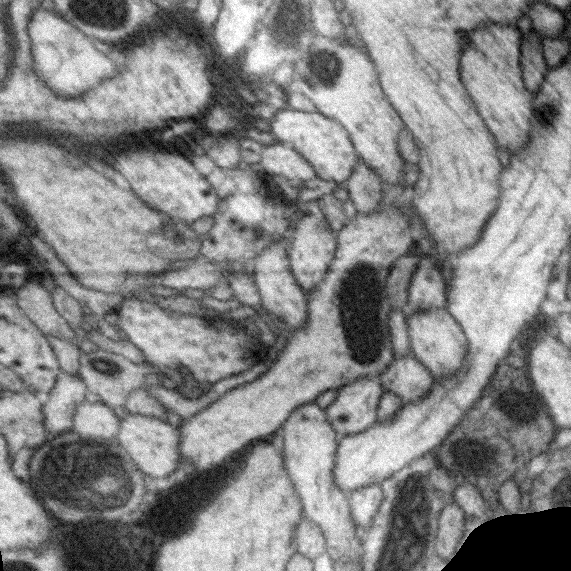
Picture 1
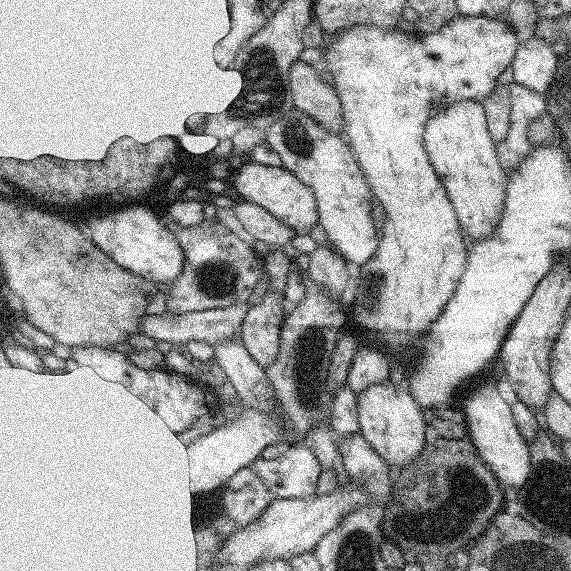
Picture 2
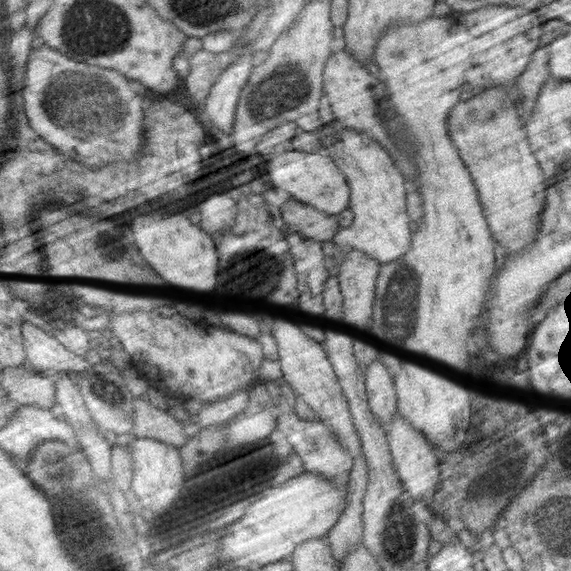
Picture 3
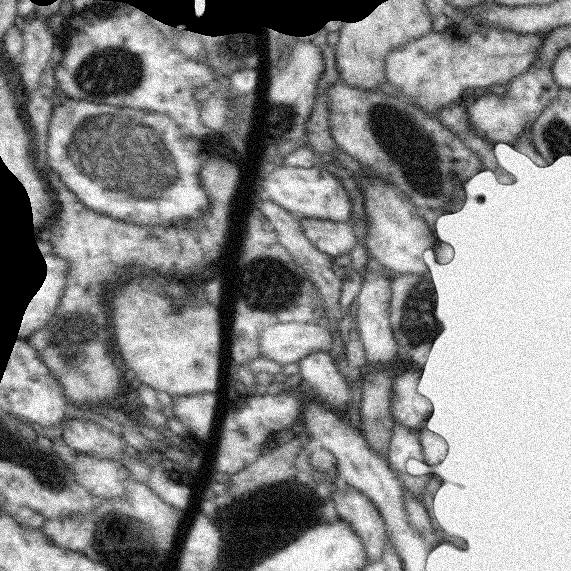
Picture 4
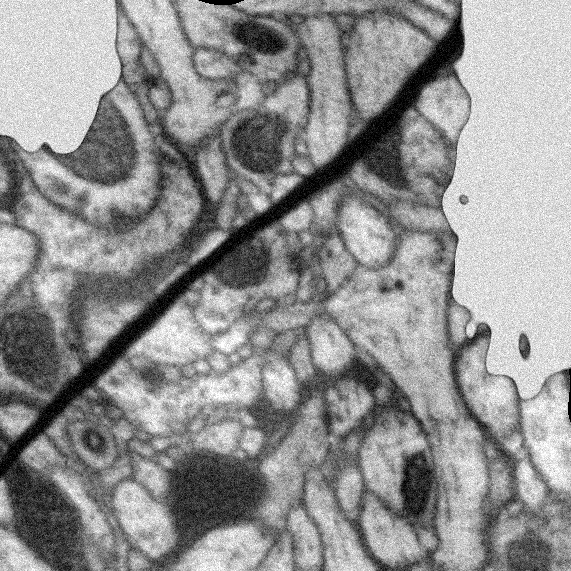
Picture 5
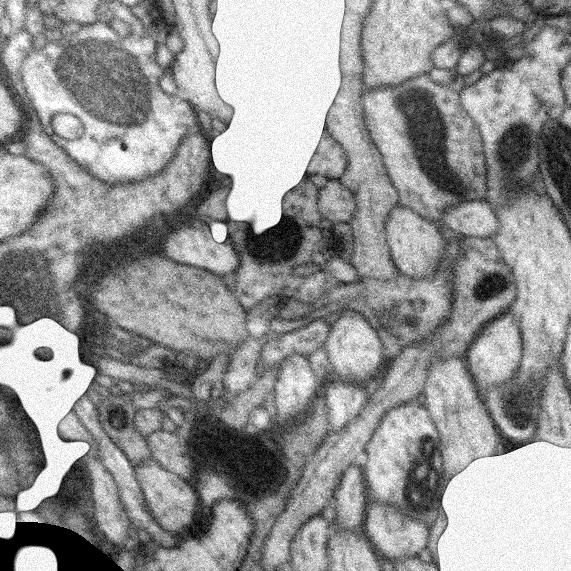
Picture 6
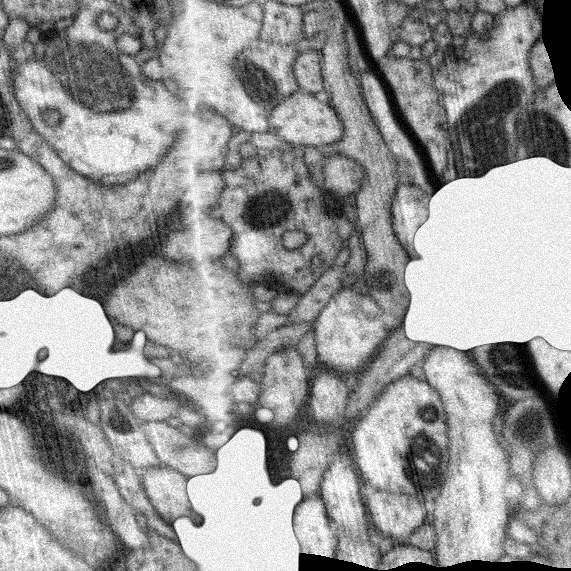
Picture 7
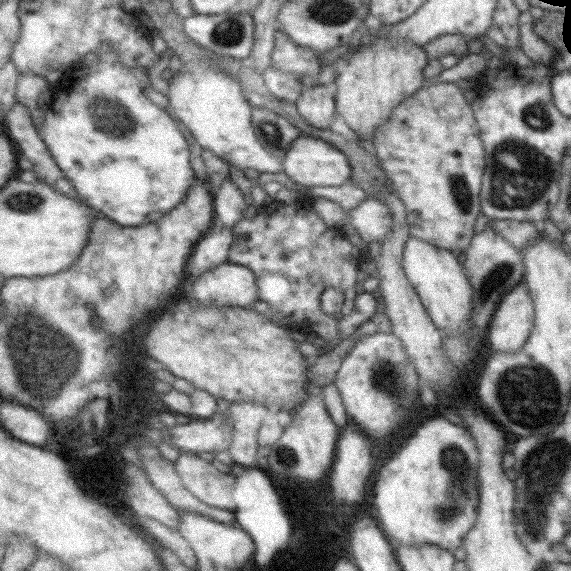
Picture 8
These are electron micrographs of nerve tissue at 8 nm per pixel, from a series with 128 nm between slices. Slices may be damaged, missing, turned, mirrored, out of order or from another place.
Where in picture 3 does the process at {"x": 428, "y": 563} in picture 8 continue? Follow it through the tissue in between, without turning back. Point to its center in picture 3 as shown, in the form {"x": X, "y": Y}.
{"x": 418, "y": 466}

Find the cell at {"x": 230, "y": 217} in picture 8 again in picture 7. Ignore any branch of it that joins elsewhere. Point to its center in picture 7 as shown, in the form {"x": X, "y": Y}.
{"x": 215, "y": 134}

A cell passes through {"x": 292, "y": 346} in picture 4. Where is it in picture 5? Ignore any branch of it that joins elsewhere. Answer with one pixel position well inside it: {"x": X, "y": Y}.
{"x": 399, "y": 317}

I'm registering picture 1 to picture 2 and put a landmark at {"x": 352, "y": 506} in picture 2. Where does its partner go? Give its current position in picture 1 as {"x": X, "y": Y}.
{"x": 409, "y": 444}

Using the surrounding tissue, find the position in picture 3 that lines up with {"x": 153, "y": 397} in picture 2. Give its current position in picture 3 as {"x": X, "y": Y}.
{"x": 194, "y": 347}

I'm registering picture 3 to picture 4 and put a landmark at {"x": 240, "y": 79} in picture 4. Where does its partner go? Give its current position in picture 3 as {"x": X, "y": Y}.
{"x": 209, "y": 38}

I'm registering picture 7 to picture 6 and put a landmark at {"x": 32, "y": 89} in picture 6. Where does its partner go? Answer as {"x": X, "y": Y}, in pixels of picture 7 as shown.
{"x": 14, "y": 83}

